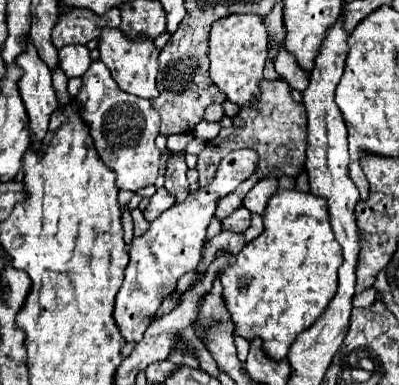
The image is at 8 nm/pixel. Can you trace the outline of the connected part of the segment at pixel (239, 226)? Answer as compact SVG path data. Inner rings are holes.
M246 207L236 209L236 213L232 213L226 219L222 219L222 229L224 231L244 233L248 227L250 227L250 211Z

